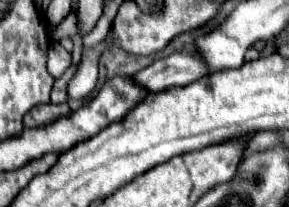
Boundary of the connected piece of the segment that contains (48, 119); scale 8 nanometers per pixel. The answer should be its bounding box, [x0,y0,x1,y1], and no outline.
[24,103,72,127]

